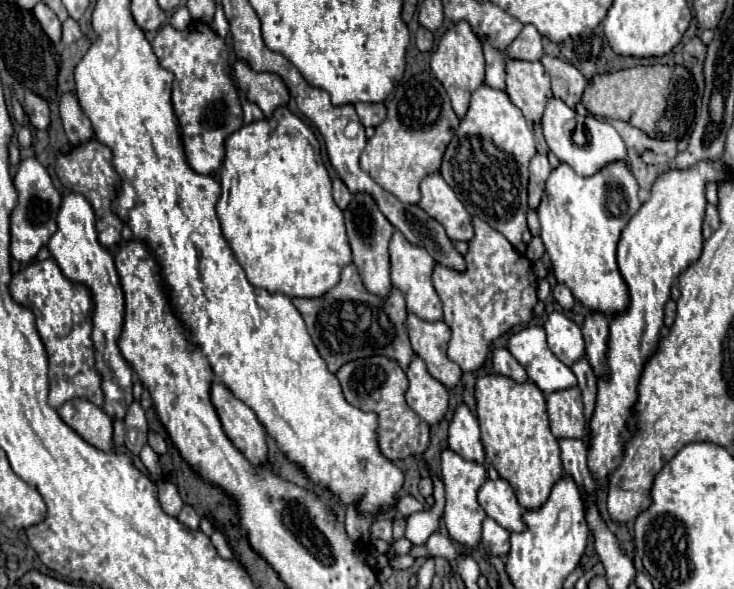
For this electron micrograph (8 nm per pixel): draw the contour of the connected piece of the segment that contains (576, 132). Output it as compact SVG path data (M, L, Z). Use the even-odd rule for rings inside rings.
M550 99L542 117L542 129L550 151L566 165L570 165L580 177L590 177L598 173L602 167L614 161L626 161L626 145L616 129L600 117L584 117L580 119L574 109L570 109L560 99ZM582 123L582 125L580 125Z

